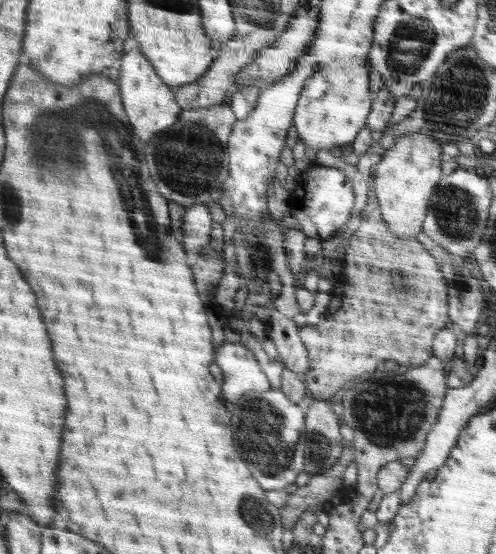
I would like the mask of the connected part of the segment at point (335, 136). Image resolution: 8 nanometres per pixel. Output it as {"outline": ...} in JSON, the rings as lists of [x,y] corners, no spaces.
{"outline":[[[328,64],[314,69],[314,74],[306,81],[293,117],[296,133],[305,147],[318,152],[353,143],[358,131],[366,125],[366,115],[373,104],[368,77],[370,71],[366,67],[351,69],[344,68],[344,64]]]}

